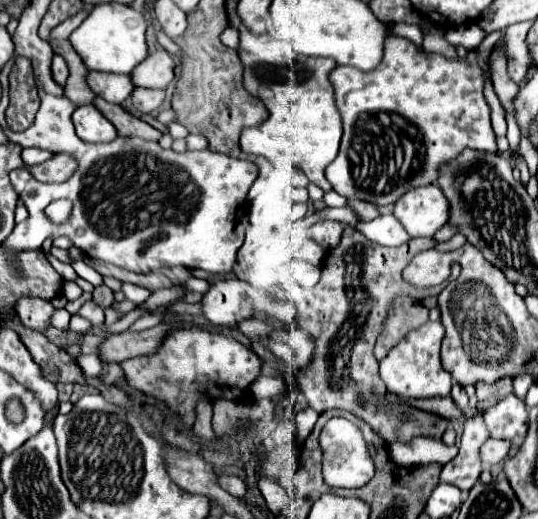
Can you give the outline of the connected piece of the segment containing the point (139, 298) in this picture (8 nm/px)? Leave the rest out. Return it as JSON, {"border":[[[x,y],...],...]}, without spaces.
{"border":[[[125,283],[125,285],[121,287],[121,291],[125,293],[125,299],[133,301],[135,305],[143,303],[143,301],[145,301],[145,299],[151,295],[147,289],[143,289],[143,287],[137,287],[137,285],[131,285],[131,283]]]}

